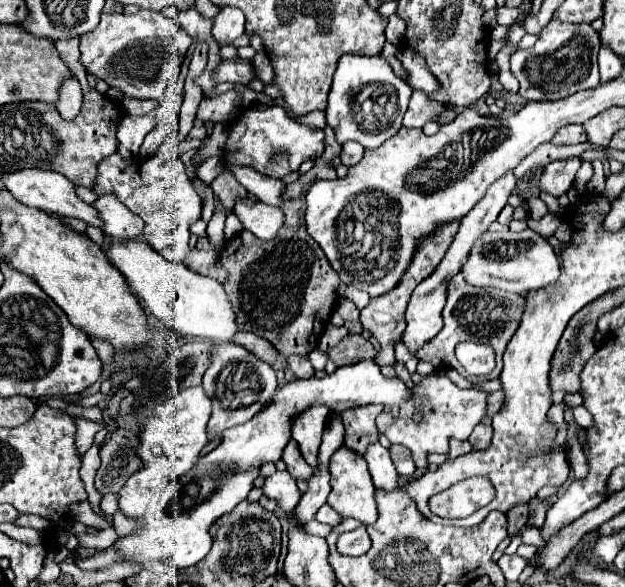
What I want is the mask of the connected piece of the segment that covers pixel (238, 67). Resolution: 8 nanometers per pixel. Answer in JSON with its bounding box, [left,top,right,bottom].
[216,59,256,85]

